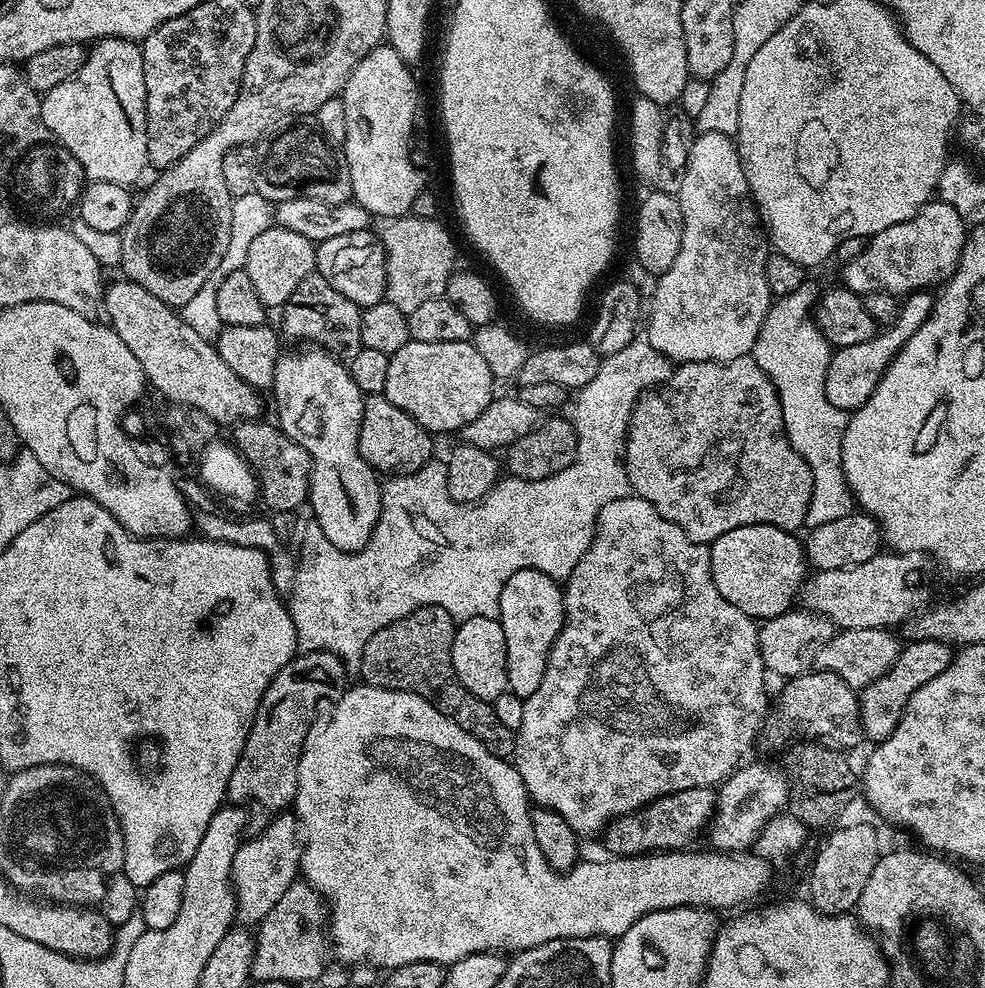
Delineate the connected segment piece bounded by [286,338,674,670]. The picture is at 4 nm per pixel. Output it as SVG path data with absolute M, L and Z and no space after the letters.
M646 338L632 340L622 350L603 357L598 370L594 374L594 378L590 378L590 382L586 382L586 386L579 388L575 393L574 403L571 405L571 408L573 408L572 413L570 413L570 419L576 428L576 441L578 442L578 450L576 451L574 462L570 466L566 466L566 470L562 470L550 478L542 478L541 480L504 478L489 490L487 496L480 503L456 504L450 498L448 487L446 486L446 463L443 459L433 458L429 460L426 466L422 466L422 470L414 470L414 474L390 476L383 481L380 490L380 517L366 542L366 546L362 546L358 551L343 552L338 550L338 546L334 546L334 542L330 542L330 538L326 538L326 534L322 534L322 530L315 522L309 523L309 528L305 530L304 537L300 540L300 552L298 551L298 555L295 557L296 573L294 574L292 590L286 596L286 607L290 618L294 622L294 630L296 631L297 649L300 652L329 652L339 656L343 660L345 668L356 670L360 667L362 650L366 650L366 642L370 638L374 638L374 634L378 634L378 630L382 630L386 626L406 618L419 608L442 606L442 610L446 610L446 614L450 614L452 619L457 622L469 620L475 616L497 618L500 614L502 586L510 578L510 574L514 574L518 570L533 568L542 574L546 574L554 581L567 581L568 576L574 570L574 566L578 566L582 554L586 554L586 550L594 538L596 519L602 510L602 506L606 506L606 502L614 502L618 498L629 495L630 485L628 476L624 472L622 457L624 454L624 441L628 439L628 423L632 417L634 406L640 401L641 396L645 392L671 378L673 367L673 361L666 359L658 350L654 350L654 346L650 346L650 342Z

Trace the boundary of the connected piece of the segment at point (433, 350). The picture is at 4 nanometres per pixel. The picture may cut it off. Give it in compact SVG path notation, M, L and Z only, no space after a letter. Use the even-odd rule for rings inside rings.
M409 339L408 344L402 346L402 350L398 350L393 356L388 357L388 361L390 371L386 374L386 386L382 394L387 400L394 402L394 406L398 406L398 410L406 410L406 414L410 414L410 418L414 418L414 422L421 424L430 433L459 433L461 428L474 422L474 418L478 418L478 414L482 414L482 410L486 410L486 406L490 406L490 402L494 398L494 391L492 392L494 377L490 366L486 366L482 354L478 354L476 347L468 340L418 342Z

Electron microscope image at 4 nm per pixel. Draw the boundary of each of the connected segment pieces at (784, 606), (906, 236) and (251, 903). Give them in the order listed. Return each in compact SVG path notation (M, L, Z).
M769 524L738 526L710 545L710 566L718 594L738 610L763 622L789 611L797 603L810 572L799 535Z
M933 198L906 222L898 222L898 226L890 226L890 230L871 237L865 243L868 245L845 266L843 287L861 294L889 292L900 296L915 288L943 285L956 271L965 239L966 227L959 210L944 200Z
M285 810L264 827L263 832L253 835L253 840L245 839L239 850L234 854L232 863L232 891L236 893L236 920L244 926L256 926L260 921L278 906L282 894L290 890L292 884L297 883L300 871L300 854L302 851L302 836L298 831L298 820L291 811Z

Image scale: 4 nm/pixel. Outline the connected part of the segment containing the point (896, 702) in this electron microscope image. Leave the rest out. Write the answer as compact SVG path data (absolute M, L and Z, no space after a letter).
M914 640L905 643L896 656L896 661L882 674L882 678L874 678L870 686L859 689L860 725L864 731L864 740L873 744L881 744L890 734L894 734L894 726L902 718L906 710L906 702L914 698L914 690L926 686L930 678L938 678L946 666L950 666L954 655L953 645L945 640Z

